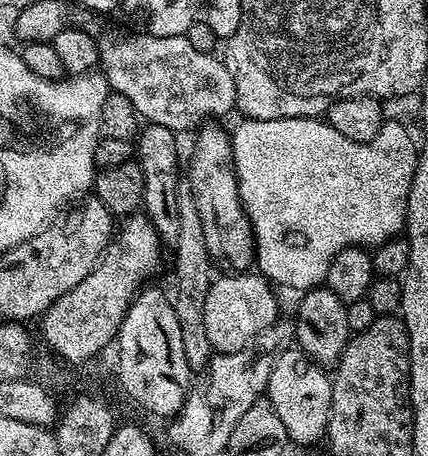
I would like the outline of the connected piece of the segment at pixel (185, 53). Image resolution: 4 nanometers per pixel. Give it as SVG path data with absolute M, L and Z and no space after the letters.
M144 32L105 34L97 38L97 47L101 50L99 66L109 81L110 91L127 96L146 123L154 122L174 132L193 132L210 120L221 120L224 114L234 113L237 97L231 72L227 72L224 61L216 53L199 52L186 36L151 36Z

